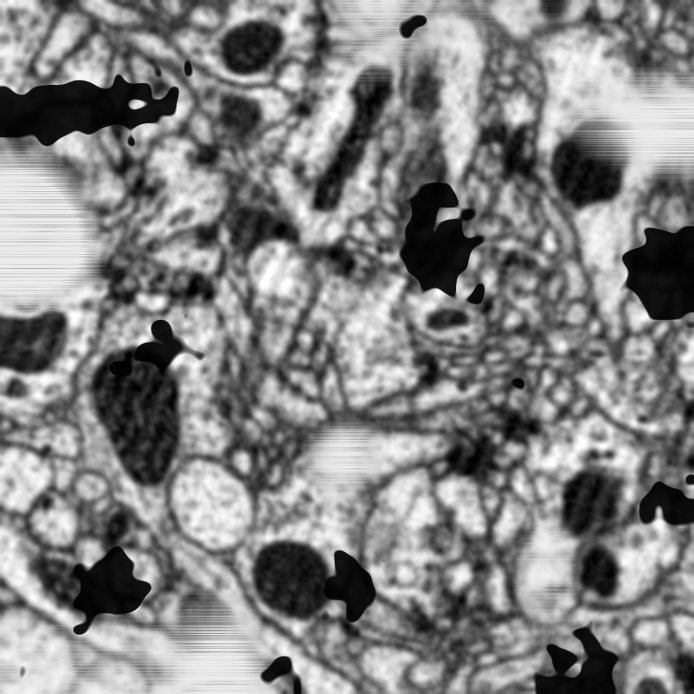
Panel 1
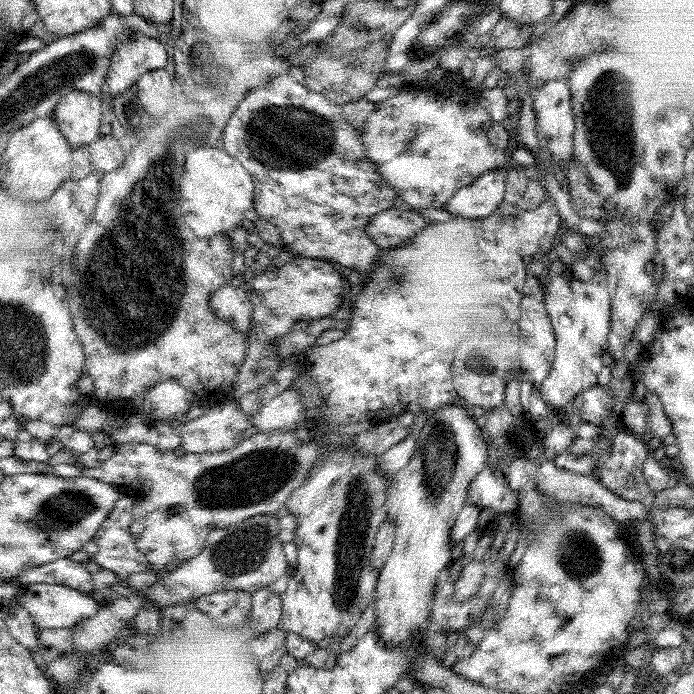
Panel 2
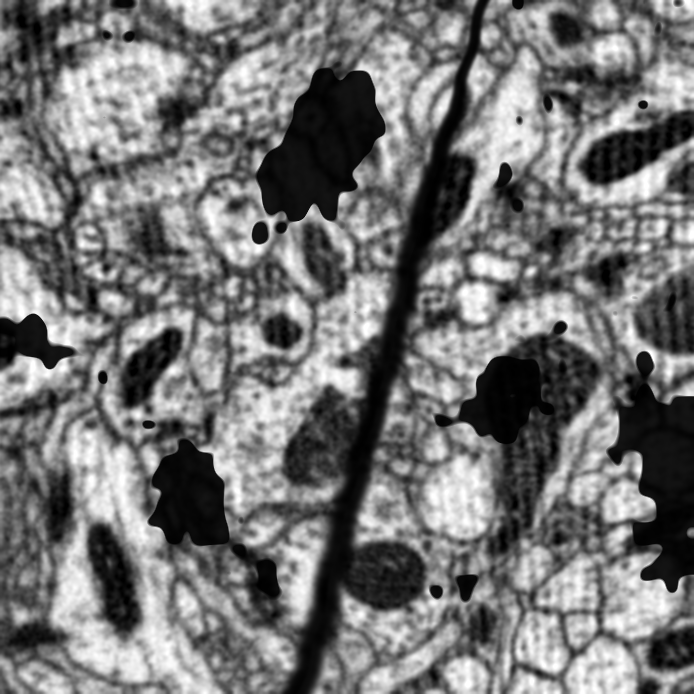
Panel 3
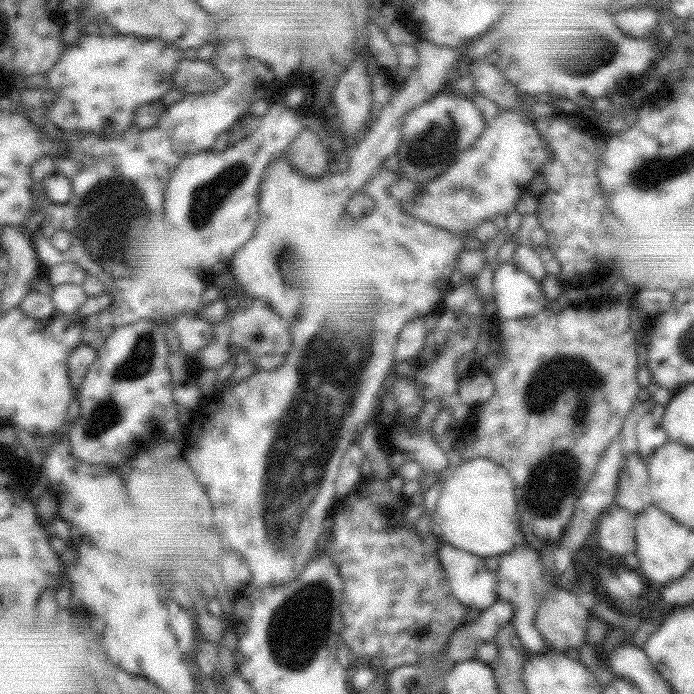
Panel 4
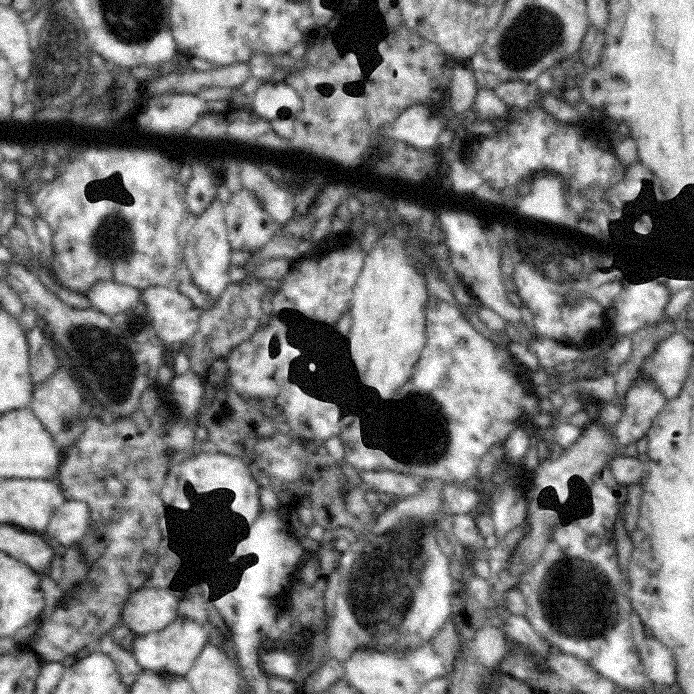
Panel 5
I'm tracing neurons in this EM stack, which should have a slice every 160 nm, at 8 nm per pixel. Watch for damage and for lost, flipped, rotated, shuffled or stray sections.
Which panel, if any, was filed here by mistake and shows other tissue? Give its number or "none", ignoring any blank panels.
none

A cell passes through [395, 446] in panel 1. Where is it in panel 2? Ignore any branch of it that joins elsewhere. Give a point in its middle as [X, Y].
[396, 223]

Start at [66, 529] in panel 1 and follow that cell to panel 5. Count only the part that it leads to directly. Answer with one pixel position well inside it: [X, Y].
[28, 504]

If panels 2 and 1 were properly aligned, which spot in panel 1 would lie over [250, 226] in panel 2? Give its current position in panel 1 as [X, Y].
[251, 477]

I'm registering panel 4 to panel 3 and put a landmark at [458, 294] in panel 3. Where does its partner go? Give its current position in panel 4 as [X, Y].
[511, 278]

